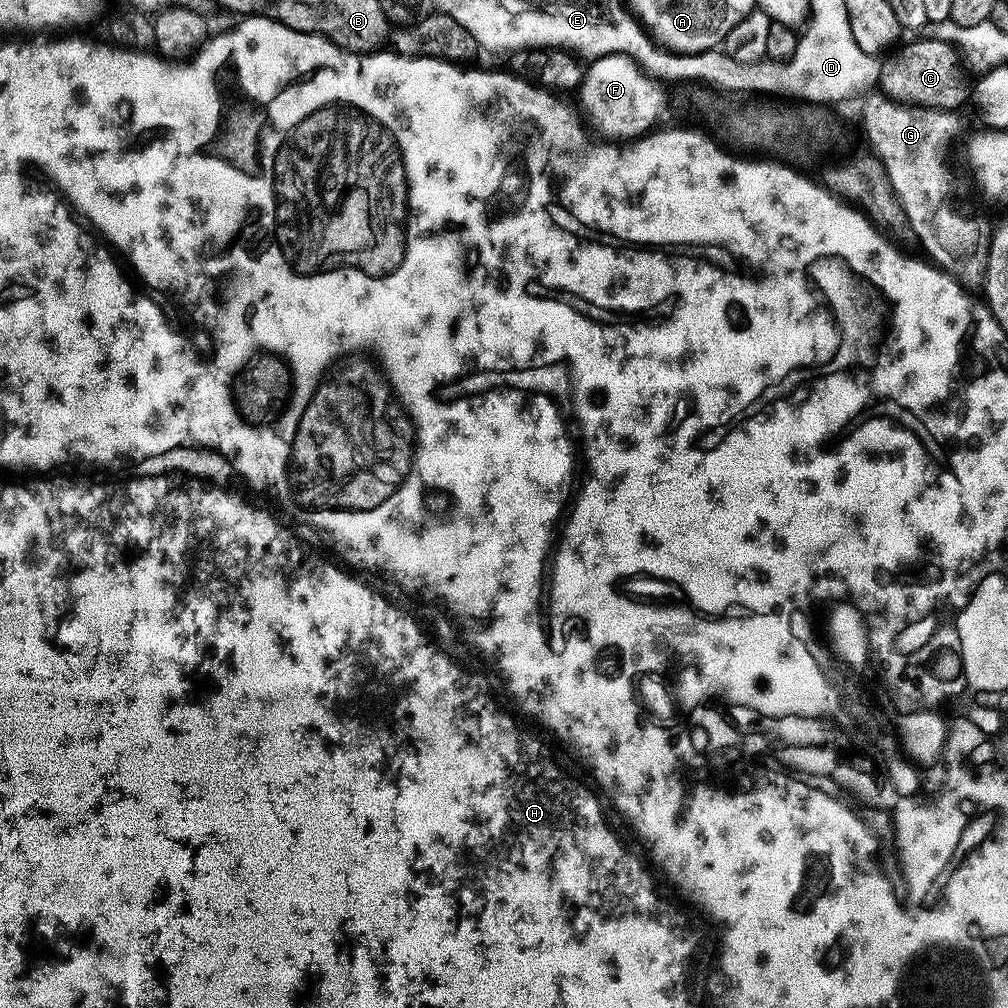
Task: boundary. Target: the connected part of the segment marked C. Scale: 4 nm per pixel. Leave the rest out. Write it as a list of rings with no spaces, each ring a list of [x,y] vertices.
[[[927,39],[916,40],[905,48],[897,47],[887,57],[889,60],[885,59],[881,63],[879,91],[905,106],[937,108],[943,112],[960,110],[970,100],[970,79],[968,80],[965,61],[961,53],[945,40]]]

